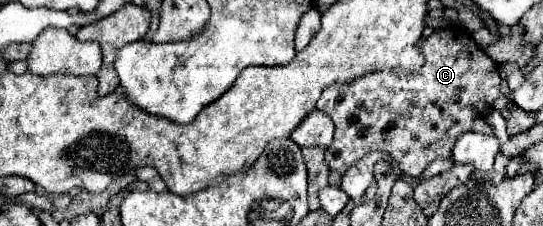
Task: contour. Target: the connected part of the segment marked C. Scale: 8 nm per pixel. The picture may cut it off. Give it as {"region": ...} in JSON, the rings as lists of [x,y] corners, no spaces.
{"region":[[[442,29],[434,31],[430,37],[422,37],[417,47],[424,55],[426,63],[414,75],[376,71],[354,79],[352,83],[336,83],[324,89],[322,97],[316,103],[316,109],[330,115],[336,125],[334,141],[326,149],[326,163],[332,171],[344,173],[364,155],[372,151],[386,151],[392,155],[404,175],[418,177],[434,157],[450,157],[456,139],[462,133],[472,131],[472,123],[476,119],[484,119],[494,111],[492,103],[500,95],[500,73],[496,69],[496,63],[482,49],[478,49],[470,37],[460,35],[452,39]]]}

